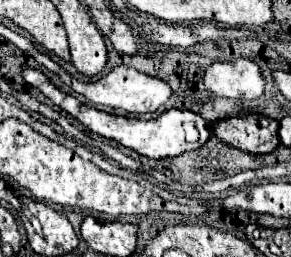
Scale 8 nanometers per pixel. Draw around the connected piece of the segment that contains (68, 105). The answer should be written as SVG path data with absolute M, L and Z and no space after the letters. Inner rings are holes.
M25 66L25 68L23 68L23 78L25 78L27 84L35 86L35 88L41 90L47 98L51 98L55 106L59 106L61 110L65 110L65 112L69 112L73 118L77 118L77 120L79 120L83 126L87 126L91 132L95 132L95 134L99 134L99 136L105 136L105 138L111 138L111 140L115 140L115 142L119 142L119 144L123 144L123 146L127 146L127 148L133 148L135 152L139 152L139 154L143 154L143 156L149 156L149 158L155 158L155 160L167 158L167 156L179 156L179 154L183 154L183 152L187 152L187 150L193 150L193 144L187 142L187 138L185 138L185 124L187 124L187 122L191 122L191 124L199 130L197 146L203 146L203 144L207 142L207 138L211 136L209 124L207 124L201 116L197 116L197 114L193 114L193 112L189 112L189 110L171 108L171 110L163 112L163 114L161 114L159 118L155 118L155 120L141 120L141 118L115 116L115 114L109 114L109 112L103 112L103 110L97 110L97 108L91 108L91 106L85 108L75 96L71 96L71 94L59 90L43 72L39 72L39 70L35 70L35 68Z

